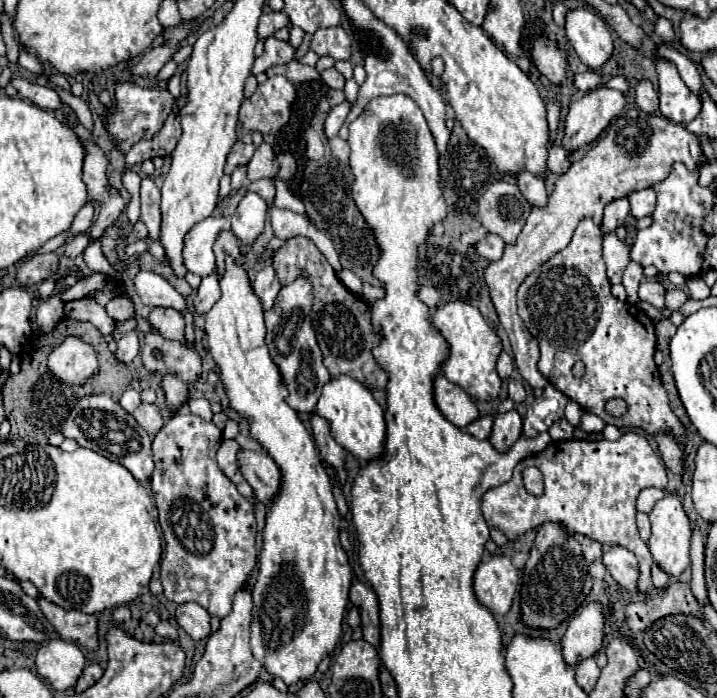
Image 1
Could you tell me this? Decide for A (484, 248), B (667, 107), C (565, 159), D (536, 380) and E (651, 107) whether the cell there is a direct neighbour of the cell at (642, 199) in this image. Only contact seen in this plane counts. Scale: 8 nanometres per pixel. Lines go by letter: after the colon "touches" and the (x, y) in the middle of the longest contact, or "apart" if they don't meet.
A: apart
B: apart
C: apart
D: touches (639, 190)
E: apart

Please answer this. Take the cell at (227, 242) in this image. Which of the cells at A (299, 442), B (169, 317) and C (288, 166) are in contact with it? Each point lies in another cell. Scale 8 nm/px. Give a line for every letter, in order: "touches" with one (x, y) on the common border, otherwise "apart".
A: touches (224, 262)
B: apart
C: apart

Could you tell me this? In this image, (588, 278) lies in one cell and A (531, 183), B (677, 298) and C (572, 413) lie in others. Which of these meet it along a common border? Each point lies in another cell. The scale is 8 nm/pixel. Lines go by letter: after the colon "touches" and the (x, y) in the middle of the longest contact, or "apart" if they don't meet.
A: apart
B: apart
C: touches (577, 404)

